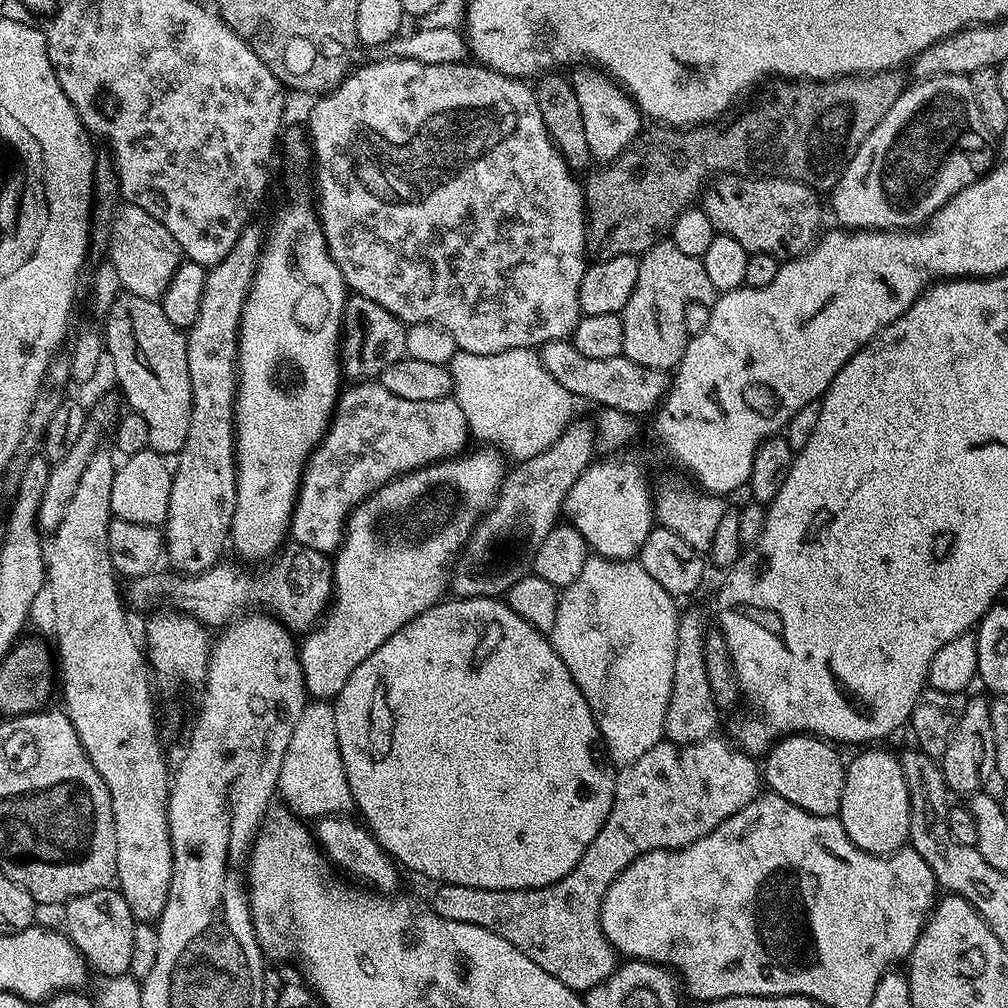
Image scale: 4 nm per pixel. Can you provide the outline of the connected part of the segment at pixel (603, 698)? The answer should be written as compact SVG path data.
M595 554L589 555L586 566L582 566L582 574L560 592L558 618L550 639L558 658L566 662L570 678L574 678L596 715L607 759L613 765L632 764L665 739L666 706L674 682L674 650L680 621L676 604L674 597L662 590L635 559L607 560Z

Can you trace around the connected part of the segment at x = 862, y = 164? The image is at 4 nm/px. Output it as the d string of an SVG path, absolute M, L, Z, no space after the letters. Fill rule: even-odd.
M946 74L916 80L909 83L894 106L886 110L882 122L874 126L846 166L836 187L831 189L832 212L840 223L837 225L848 230L887 232L919 229L939 208L946 206L954 194L985 176L997 156L992 131L986 122L982 122L982 110L978 110L978 102L974 102L974 90L970 90L968 77Z

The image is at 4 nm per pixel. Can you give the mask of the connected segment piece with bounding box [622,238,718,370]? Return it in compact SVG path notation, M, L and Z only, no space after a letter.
M665 238L646 250L639 257L639 262L638 282L622 313L625 326L623 355L642 366L672 370L679 365L684 351L680 348L632 348L632 312L648 312L648 316L672 316L672 320L676 320L676 316L680 316L680 308L688 308L689 304L711 306L716 303L718 293L714 282L710 282L710 277L706 274L703 259L682 254L682 250L678 250L671 239Z

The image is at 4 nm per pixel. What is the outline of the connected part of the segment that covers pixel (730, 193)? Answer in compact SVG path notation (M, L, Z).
M735 174L725 175L717 180L720 181L712 189L709 187L703 193L702 207L719 235L734 238L734 242L741 244L750 254L761 252L777 258L802 256L812 247L821 231L820 200L816 197L819 195L808 185L799 184L797 180L753 178L752 176L737 176Z

